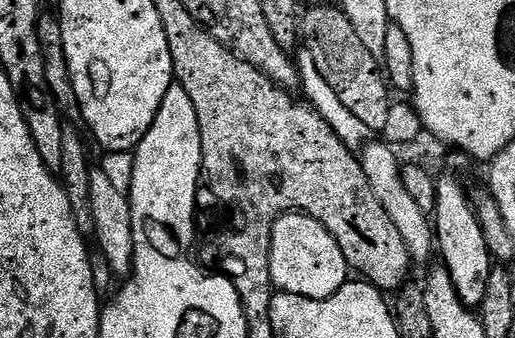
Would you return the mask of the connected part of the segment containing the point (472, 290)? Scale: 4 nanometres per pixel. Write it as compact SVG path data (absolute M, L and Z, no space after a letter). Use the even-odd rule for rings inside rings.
M441 176L437 177L438 197L436 198L436 210L432 214L432 223L435 233L438 237L436 240L436 252L440 257L443 256L444 266L450 271L452 282L456 286L456 292L460 295L461 301L465 305L473 308L481 307L484 302L484 292L488 290L488 274L492 267L492 257L488 250L488 242L484 238L484 230L480 226L478 216L474 212L471 193L466 193L466 188L462 185L462 180L458 176Z

